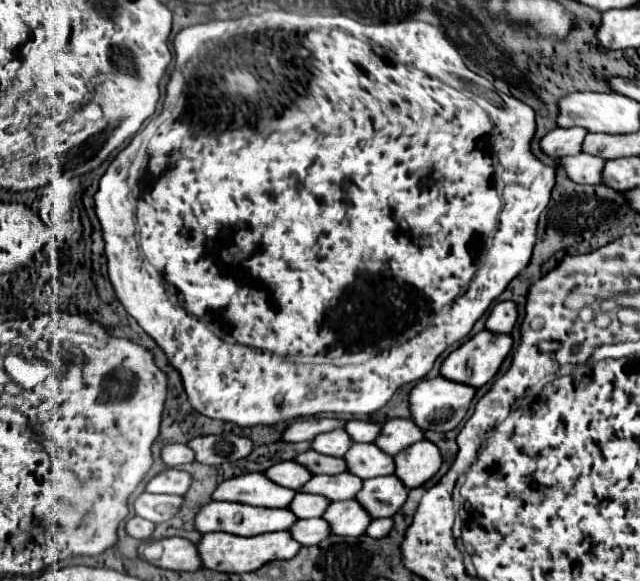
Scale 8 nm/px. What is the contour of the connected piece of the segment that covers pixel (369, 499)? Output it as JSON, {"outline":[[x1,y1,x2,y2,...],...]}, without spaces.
{"outline":[[395,475,367,479,355,501,371,515,371,519,393,517,407,499,407,487]]}

